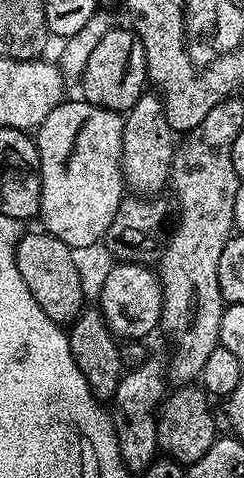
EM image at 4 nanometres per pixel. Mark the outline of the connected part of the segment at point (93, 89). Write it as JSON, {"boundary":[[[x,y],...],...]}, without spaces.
{"boundary":[[[112,27],[104,35],[101,43],[97,43],[93,55],[89,55],[89,63],[85,63],[85,71],[81,75],[82,100],[122,114],[126,114],[127,110],[133,107],[133,103],[143,97],[149,85],[145,47],[141,47],[141,39],[135,34],[134,28],[126,28]]]}

